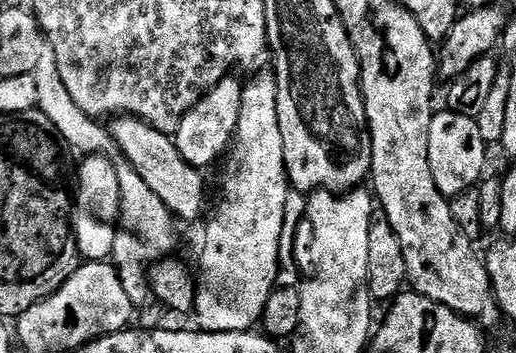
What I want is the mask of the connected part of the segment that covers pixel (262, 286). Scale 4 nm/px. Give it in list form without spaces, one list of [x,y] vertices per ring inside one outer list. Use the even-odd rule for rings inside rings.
[[[260,68],[253,80],[247,81],[243,86],[241,97],[241,113],[238,114],[238,129],[230,150],[230,159],[233,157],[227,169],[229,175],[223,179],[223,189],[226,193],[225,201],[220,205],[217,215],[208,223],[205,233],[205,241],[201,251],[199,267],[197,266],[197,277],[199,280],[199,290],[195,296],[194,314],[197,317],[198,328],[209,332],[241,332],[252,330],[263,318],[264,307],[268,303],[269,297],[276,288],[279,269],[279,243],[281,233],[283,233],[283,223],[285,223],[285,204],[287,195],[291,190],[290,179],[287,176],[287,166],[285,165],[284,137],[281,135],[280,118],[277,117],[277,83],[276,75],[272,68]]]

